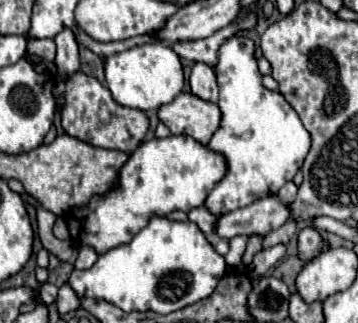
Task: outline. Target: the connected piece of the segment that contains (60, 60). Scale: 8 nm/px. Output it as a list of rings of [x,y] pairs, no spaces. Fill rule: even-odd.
[[[67,28],[55,36],[55,44],[57,44],[55,64],[57,64],[59,76],[69,76],[77,72],[79,70],[79,48],[77,48],[75,34]]]

